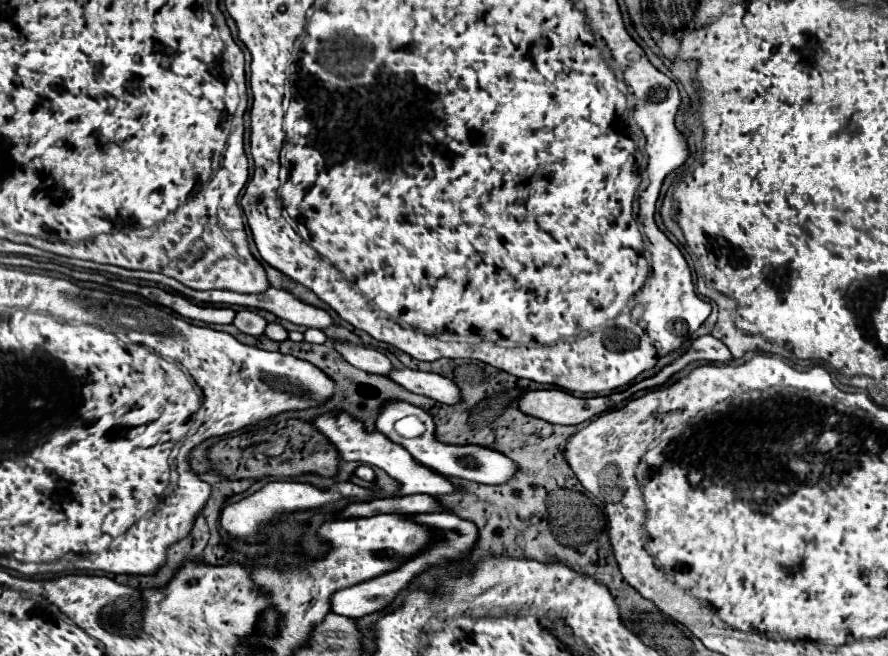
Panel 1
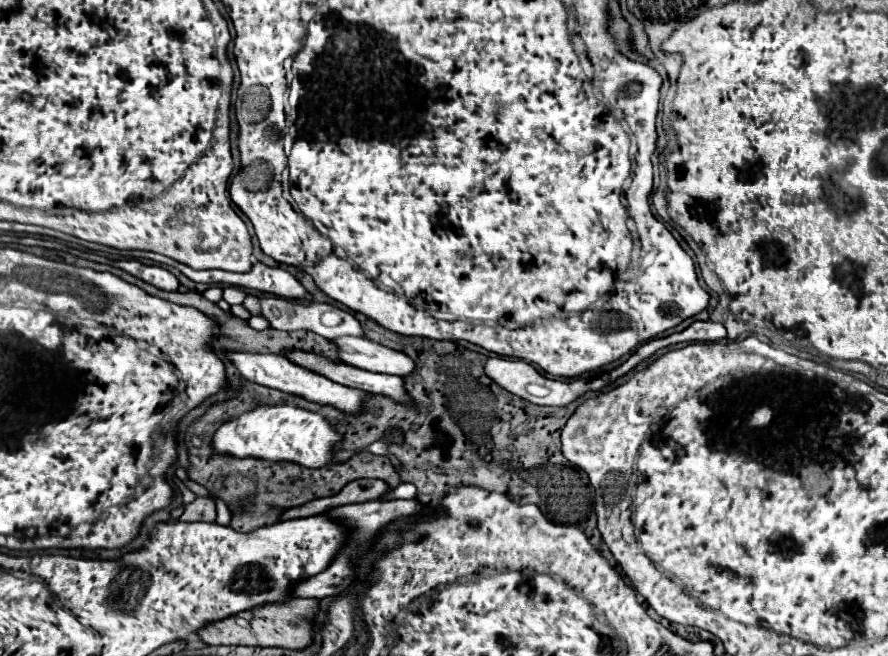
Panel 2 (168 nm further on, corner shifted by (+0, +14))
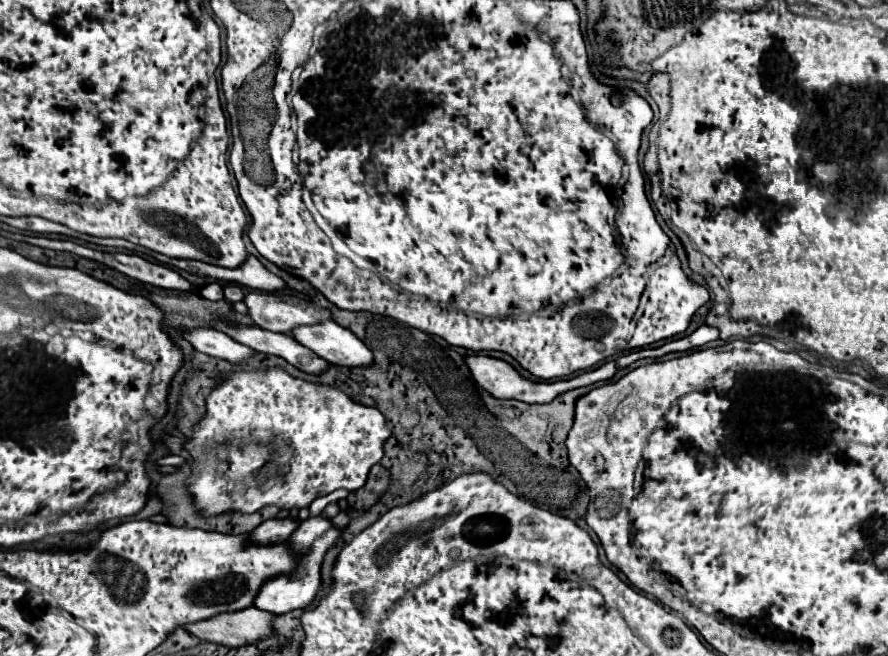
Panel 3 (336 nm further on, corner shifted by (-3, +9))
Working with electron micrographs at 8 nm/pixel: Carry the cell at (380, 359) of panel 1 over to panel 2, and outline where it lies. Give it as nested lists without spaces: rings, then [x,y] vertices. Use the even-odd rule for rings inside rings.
[[[260,296],[260,308],[262,316],[270,322],[272,328],[276,330],[312,330],[324,338],[338,338],[344,334],[352,336],[364,336],[360,322],[354,318],[352,312],[340,310],[338,306],[332,304],[300,304],[298,300],[288,300],[288,298],[278,298],[278,296]]]

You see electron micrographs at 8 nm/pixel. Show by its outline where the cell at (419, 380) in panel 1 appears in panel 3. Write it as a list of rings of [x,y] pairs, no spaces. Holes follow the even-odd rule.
[[[335,321],[319,323],[317,327],[295,327],[291,335],[295,341],[333,365],[371,367],[375,363],[371,349],[353,331]]]

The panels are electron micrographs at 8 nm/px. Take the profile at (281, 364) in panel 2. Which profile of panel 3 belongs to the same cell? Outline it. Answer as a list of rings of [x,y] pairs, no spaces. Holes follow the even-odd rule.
[[[193,329],[185,333],[185,339],[191,341],[191,345],[209,357],[225,359],[229,363],[245,363],[255,357],[255,351],[249,349],[247,345],[237,343],[229,335],[217,331],[217,329]]]

